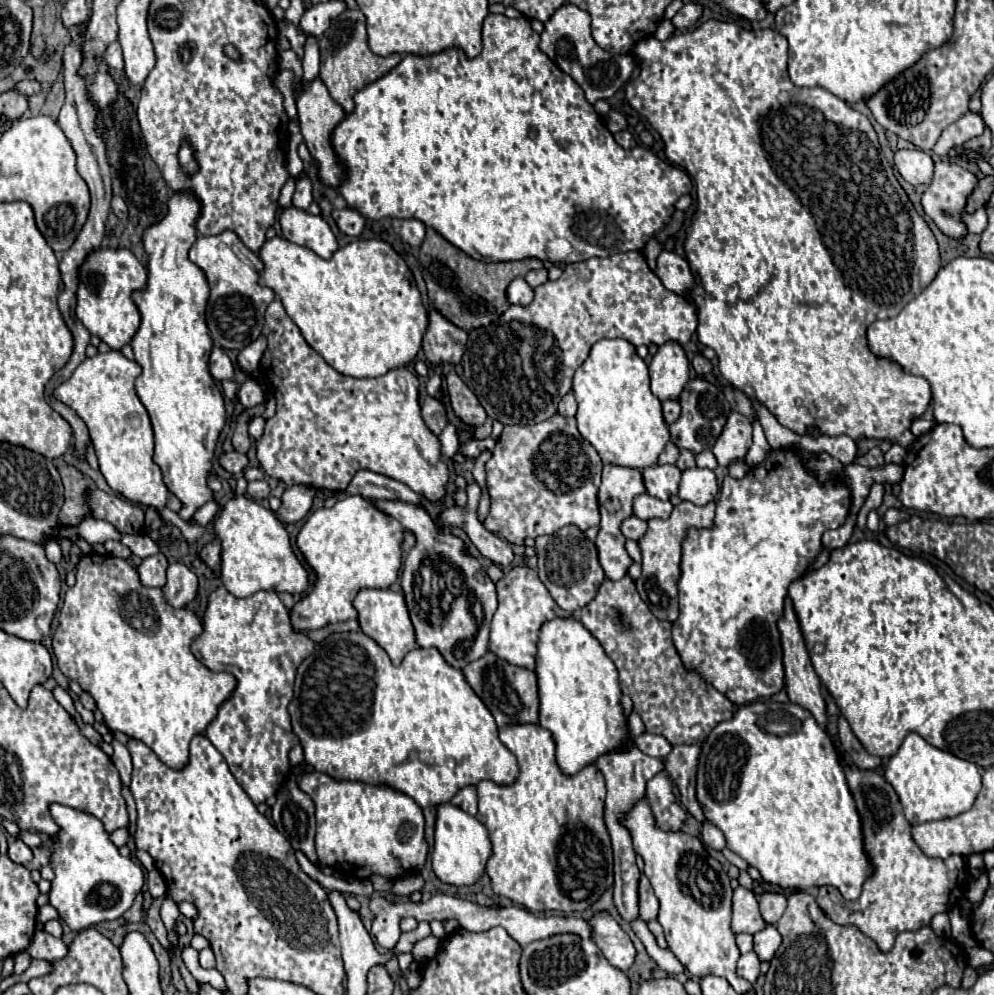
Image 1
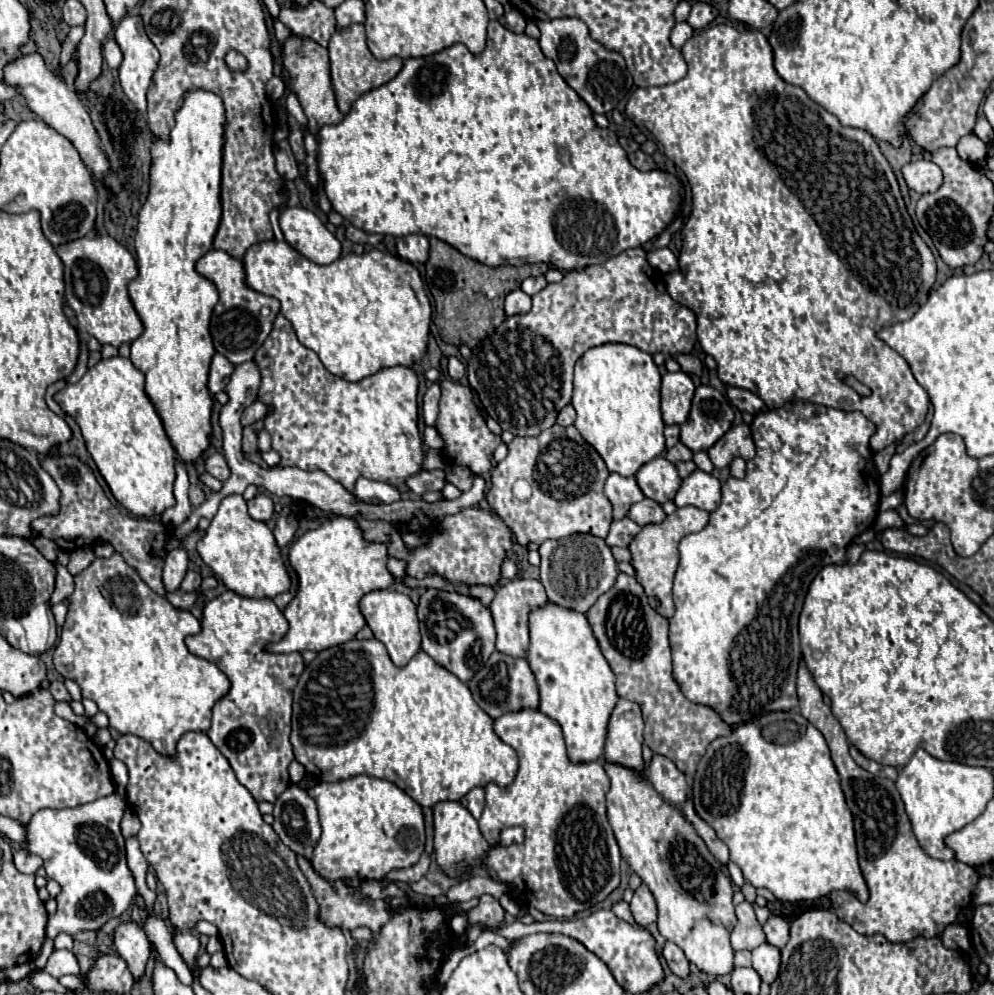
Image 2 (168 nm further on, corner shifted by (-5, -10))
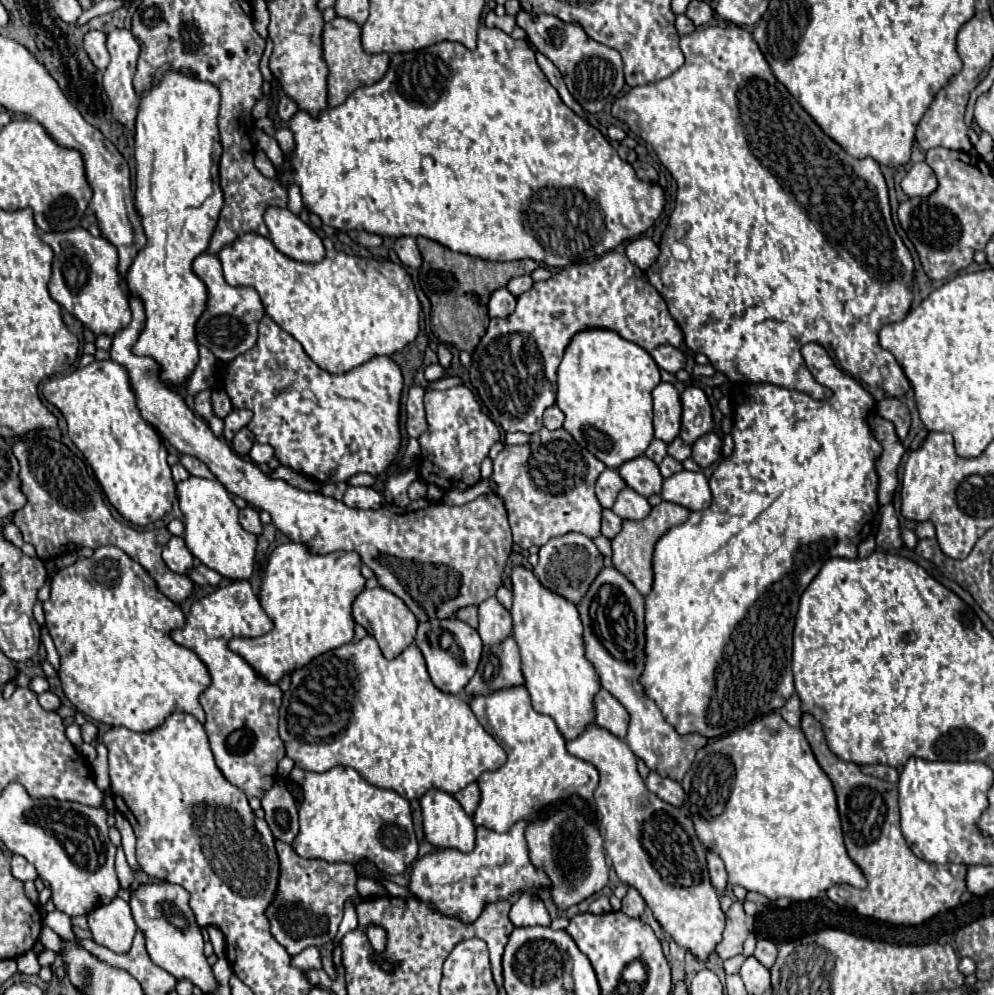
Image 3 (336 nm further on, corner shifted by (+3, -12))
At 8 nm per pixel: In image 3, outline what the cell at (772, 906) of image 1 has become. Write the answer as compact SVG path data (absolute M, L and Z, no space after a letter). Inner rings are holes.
M758 940L756 950L754 950L754 958L762 966L766 966L770 970L774 966L774 962L776 962L776 954L778 954L778 950L776 950L774 942L770 942L770 940Z

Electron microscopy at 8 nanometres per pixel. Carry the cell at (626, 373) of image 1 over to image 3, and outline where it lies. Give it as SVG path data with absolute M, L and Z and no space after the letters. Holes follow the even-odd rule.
M586 328L572 336L556 380L556 406L566 414L564 430L586 450L590 450L608 468L620 468L626 460L642 456L654 438L652 428L652 390L660 384L660 370L652 356L638 344L622 338L608 328Z

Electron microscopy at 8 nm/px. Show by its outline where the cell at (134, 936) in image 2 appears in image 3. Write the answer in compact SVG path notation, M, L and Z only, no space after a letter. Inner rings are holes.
M120 896L106 904L98 904L88 912L88 926L92 940L122 954L130 950L132 938L136 934L136 924L130 914L130 906Z

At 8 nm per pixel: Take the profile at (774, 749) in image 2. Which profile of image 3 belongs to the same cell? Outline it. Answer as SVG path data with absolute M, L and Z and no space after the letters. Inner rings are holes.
M780 712L766 714L724 738L708 740L708 744L698 750L690 772L682 780L682 788L686 792L682 810L694 822L698 840L704 848L722 858L730 884L740 884L772 900L782 896L810 900L834 884L866 888L862 870L844 848L836 794L830 778L814 760L802 730L786 724Z

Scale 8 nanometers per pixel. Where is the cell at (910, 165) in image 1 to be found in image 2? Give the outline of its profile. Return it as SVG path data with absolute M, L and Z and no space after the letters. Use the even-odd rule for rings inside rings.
M912 160L902 168L902 174L908 188L918 194L934 192L942 184L942 170L932 160Z

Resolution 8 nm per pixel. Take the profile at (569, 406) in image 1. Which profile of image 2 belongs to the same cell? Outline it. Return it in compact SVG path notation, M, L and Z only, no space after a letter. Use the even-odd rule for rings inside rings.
M572 404L564 406L564 408L560 410L560 414L558 414L558 424L560 424L560 426L572 426L574 420L576 420L576 410L574 410L574 406L572 406Z

